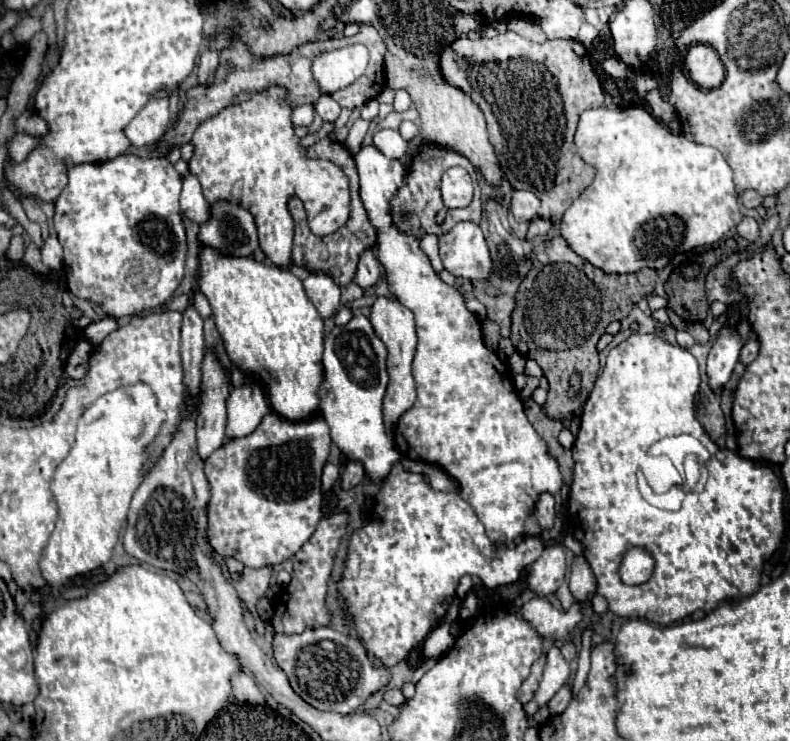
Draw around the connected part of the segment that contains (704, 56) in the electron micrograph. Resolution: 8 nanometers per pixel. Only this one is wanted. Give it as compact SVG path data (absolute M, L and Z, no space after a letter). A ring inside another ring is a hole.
M692 45L684 55L684 67L690 79L702 89L720 87L724 79L724 65L718 53L708 45Z

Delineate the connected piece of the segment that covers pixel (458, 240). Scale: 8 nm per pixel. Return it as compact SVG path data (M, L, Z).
M460 221L452 231L440 235L440 257L454 277L478 281L490 275L492 259L478 223Z

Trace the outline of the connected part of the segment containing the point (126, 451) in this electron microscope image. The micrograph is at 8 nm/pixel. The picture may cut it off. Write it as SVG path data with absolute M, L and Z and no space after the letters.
M146 383L106 393L84 411L76 443L58 465L52 481L60 513L40 557L42 577L48 585L66 585L76 575L86 575L112 557L120 527L126 523L130 499L142 483L146 445L152 443L164 419L166 413L158 409L154 393Z

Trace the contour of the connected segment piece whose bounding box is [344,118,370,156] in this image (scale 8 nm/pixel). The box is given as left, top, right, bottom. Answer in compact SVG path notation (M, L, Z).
M359 118L352 126L348 138L346 139L344 145L355 156L363 142L363 139L368 131L370 122Z

